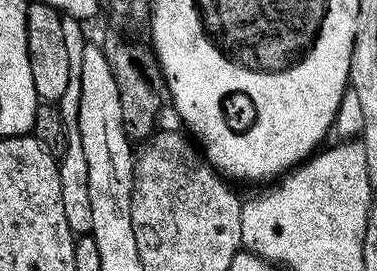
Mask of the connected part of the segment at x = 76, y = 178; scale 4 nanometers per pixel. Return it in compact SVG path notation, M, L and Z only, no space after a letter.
M63 17L64 49L68 52L68 88L64 96L56 104L64 116L64 124L68 128L68 148L66 155L58 163L60 172L60 201L64 203L64 220L68 220L68 228L75 236L86 236L92 228L92 196L88 196L88 159L84 156L84 144L80 144L80 72L84 65L84 48L88 38L82 31L83 23L77 18Z

